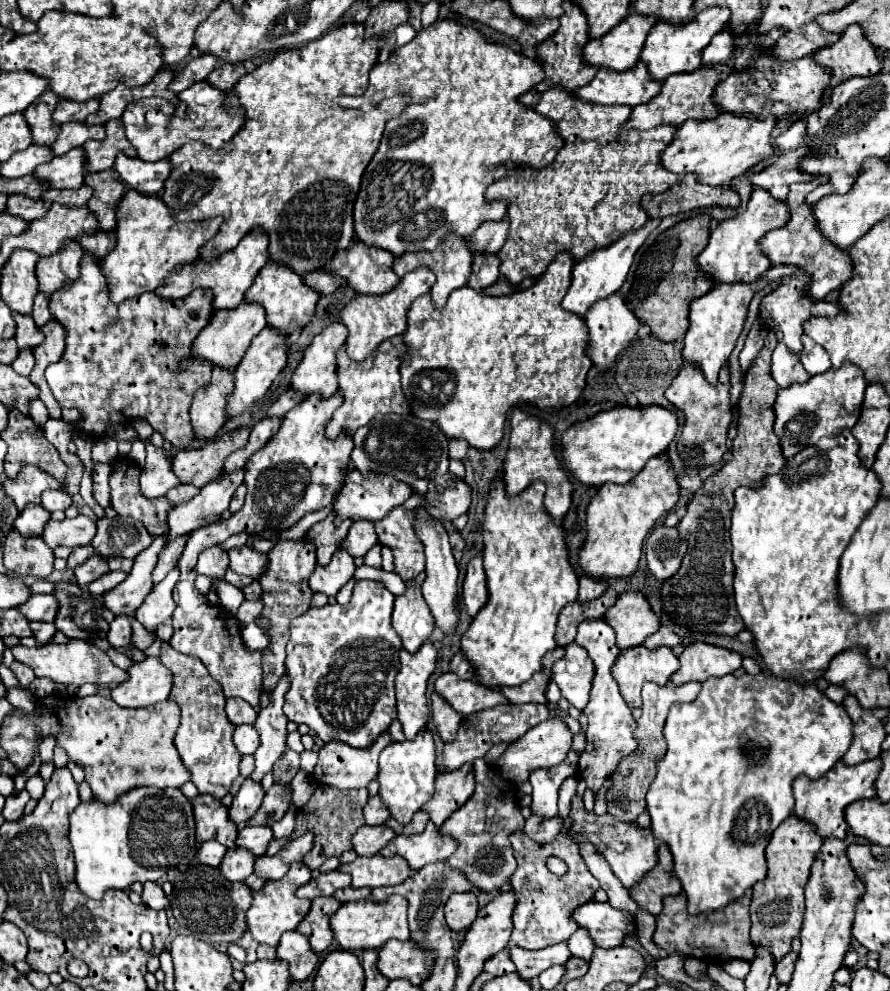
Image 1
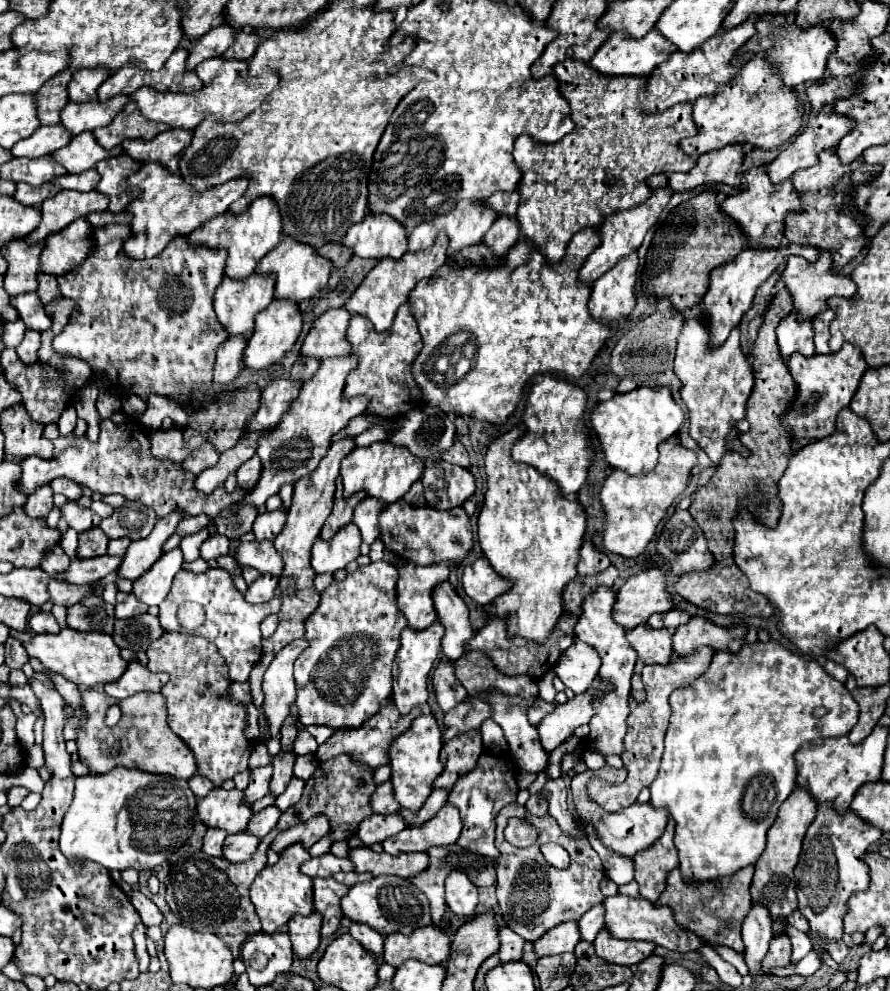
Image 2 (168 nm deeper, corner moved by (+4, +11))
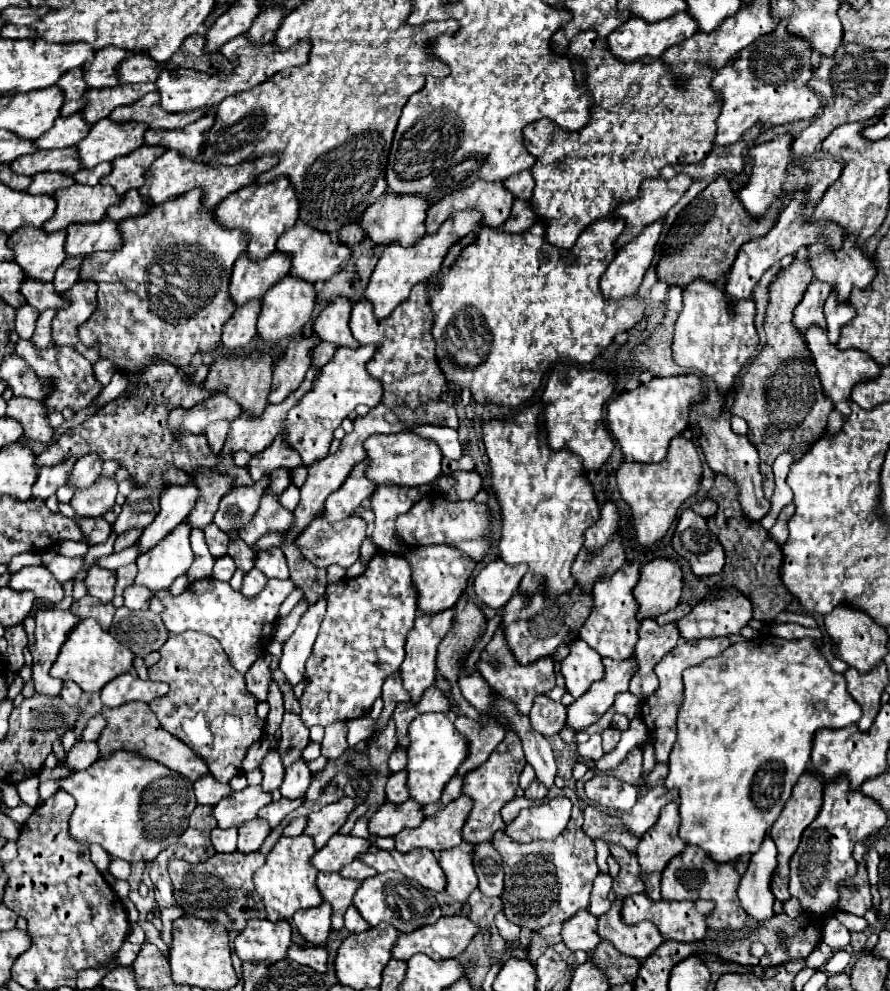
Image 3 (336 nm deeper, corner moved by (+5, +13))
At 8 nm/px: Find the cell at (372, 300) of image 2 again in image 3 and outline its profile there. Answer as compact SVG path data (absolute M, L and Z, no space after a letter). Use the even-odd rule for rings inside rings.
M463 210L463 212L453 212L441 226L437 232L433 234L425 234L421 240L417 240L413 246L409 248L403 248L401 244L393 242L389 246L385 246L375 270L373 270L373 276L371 276L371 282L365 290L365 298L373 302L373 308L375 308L375 316L379 318L387 318L403 300L407 300L411 288L417 284L417 282L423 282L427 280L429 276L433 274L439 274L441 270L441 262L447 254L447 250L459 242L463 236L467 236L469 232L473 232L483 220L483 214L479 210Z

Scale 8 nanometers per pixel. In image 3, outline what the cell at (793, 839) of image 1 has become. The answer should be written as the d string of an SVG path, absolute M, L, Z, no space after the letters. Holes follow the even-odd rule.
M807 770L807 772L799 778L799 782L795 784L791 798L787 800L787 804L785 804L785 808L783 808L783 812L781 812L781 816L777 818L777 822L775 822L773 828L771 828L771 838L775 840L777 850L779 850L779 854L777 854L779 866L777 866L777 870L775 870L775 876L773 876L773 882L771 882L771 890L773 890L773 894L775 894L775 898L781 900L781 902L785 902L785 900L791 896L791 894L789 894L789 860L791 860L793 852L795 852L797 846L799 846L799 840L801 840L803 830L805 830L805 828L815 820L815 816L819 814L819 808L821 808L821 804L823 804L823 786L825 786L823 780L819 780L819 776L811 776L811 770Z

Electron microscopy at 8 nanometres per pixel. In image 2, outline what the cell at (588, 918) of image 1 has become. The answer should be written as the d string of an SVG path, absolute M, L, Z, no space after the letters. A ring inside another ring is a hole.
M622 894L610 896L604 902L606 914L604 914L604 928L620 940L646 940L646 942L654 942L658 946L664 946L668 950L676 950L676 952L692 952L696 948L702 946L702 940L688 932L688 930L680 930L680 926L676 924L672 910L668 906L656 906L644 898L628 898Z

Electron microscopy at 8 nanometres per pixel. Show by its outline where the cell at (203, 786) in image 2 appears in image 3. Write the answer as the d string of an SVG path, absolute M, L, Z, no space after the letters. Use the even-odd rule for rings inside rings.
M211 774L199 778L195 784L195 796L199 804L207 804L207 806L215 806L219 800L227 798L233 790L229 784L219 784Z

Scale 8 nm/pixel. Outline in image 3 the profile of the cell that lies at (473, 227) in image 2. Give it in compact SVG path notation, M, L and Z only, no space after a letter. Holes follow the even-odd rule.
M475 180L475 184L461 188L459 192L453 192L445 200L435 202L431 206L429 214L439 214L439 224L441 224L449 216L447 208L453 208L453 212L475 208L475 210L483 212L485 226L499 228L509 218L513 200L515 200L515 196L511 196L511 192L507 192L507 188L503 188L503 184Z

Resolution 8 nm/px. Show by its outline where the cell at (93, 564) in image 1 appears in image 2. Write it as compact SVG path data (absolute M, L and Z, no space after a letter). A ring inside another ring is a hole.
M100 528L88 530L84 534L80 534L80 542L78 542L78 558L94 558L94 556L104 556L106 554L106 546L108 546L108 538L102 534Z

